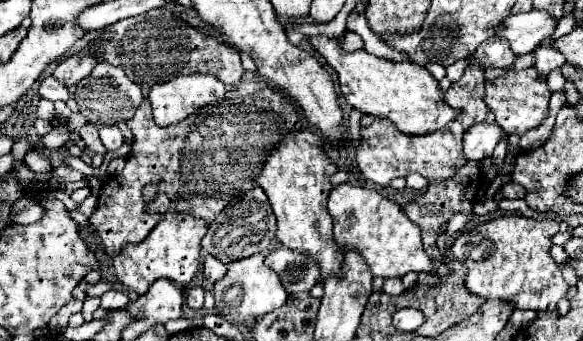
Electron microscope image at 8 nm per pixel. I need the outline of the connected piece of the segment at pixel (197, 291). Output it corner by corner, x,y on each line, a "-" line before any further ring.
189,287
185,291
185,301
191,309
201,309
203,307
203,289
201,287

